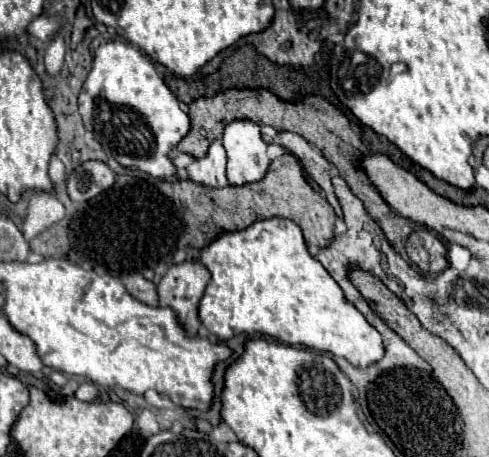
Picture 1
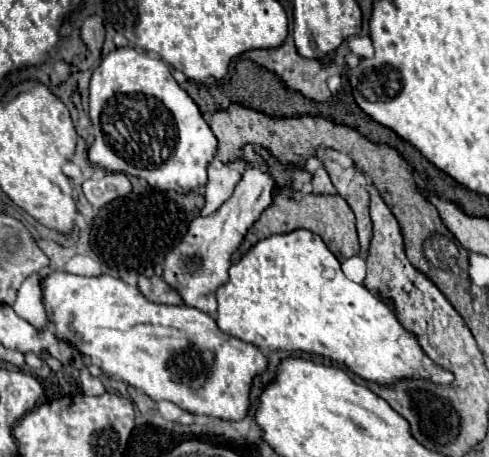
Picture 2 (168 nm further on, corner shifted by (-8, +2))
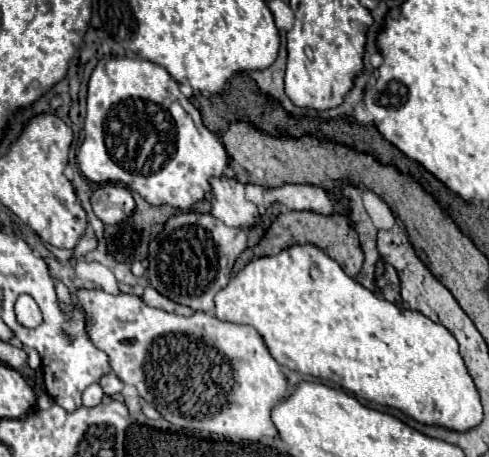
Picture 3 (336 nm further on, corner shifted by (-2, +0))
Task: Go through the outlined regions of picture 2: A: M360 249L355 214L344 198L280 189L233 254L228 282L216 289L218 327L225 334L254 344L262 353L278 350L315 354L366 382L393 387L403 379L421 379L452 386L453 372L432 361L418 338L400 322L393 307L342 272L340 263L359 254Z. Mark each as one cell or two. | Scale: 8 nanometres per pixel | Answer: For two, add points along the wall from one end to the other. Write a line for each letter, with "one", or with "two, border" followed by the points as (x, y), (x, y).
A: two, border (340, 262), (315, 233), (298, 228), (260, 239), (232, 263)

